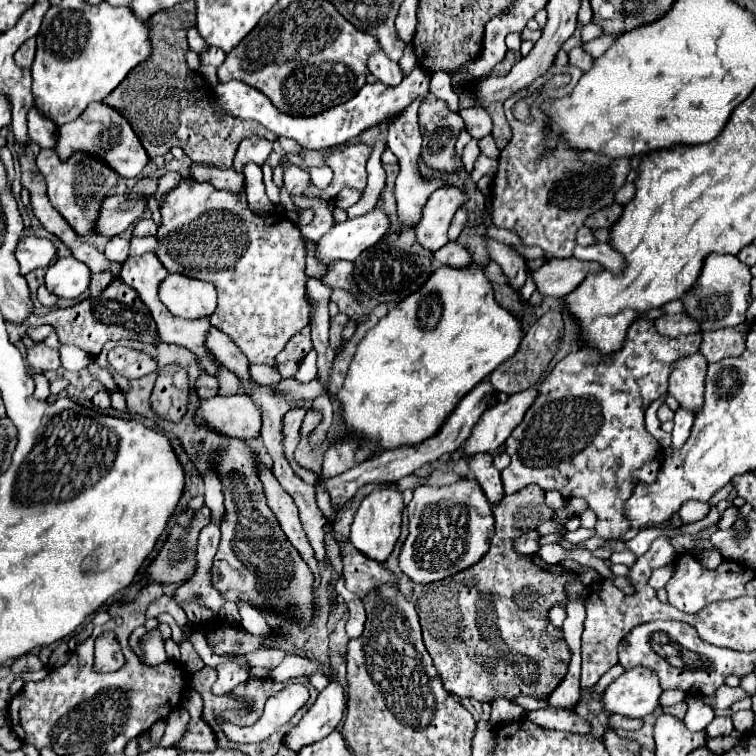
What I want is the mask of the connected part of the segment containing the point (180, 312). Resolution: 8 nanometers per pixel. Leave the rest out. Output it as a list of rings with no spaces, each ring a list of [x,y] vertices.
[[[168,275],[160,285],[160,299],[168,311],[182,319],[202,319],[216,311],[216,289],[212,283]]]

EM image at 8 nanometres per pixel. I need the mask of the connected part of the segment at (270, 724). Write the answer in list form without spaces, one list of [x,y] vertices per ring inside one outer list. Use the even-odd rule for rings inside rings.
[[[292,683],[267,700],[261,719],[252,727],[239,727],[221,718],[217,718],[217,722],[230,741],[258,743],[270,737],[278,727],[286,725],[306,701],[308,689],[302,683]]]

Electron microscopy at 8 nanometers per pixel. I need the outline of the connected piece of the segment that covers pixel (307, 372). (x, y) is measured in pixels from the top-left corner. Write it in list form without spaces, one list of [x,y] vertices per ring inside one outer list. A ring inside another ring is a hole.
[[[312,349],[301,361],[301,365],[294,379],[299,383],[308,383],[317,375],[317,353]]]

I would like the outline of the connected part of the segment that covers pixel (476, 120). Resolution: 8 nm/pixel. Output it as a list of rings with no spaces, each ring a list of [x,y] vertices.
[[[482,107],[464,109],[464,111],[460,111],[460,115],[462,115],[462,121],[464,121],[468,133],[474,139],[482,139],[482,137],[486,137],[492,131],[492,119]]]

